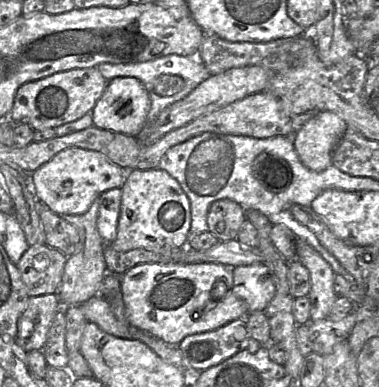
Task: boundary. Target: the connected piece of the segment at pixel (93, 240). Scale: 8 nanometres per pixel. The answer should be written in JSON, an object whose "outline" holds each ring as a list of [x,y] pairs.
{"outline":[[[98,197],[83,214],[60,215],[78,229],[81,238],[80,248],[73,255],[67,257],[62,281],[57,292],[63,307],[80,306],[90,298],[99,294],[102,281],[108,273],[104,258],[107,243],[104,242],[97,228],[99,207],[100,199]]]}

